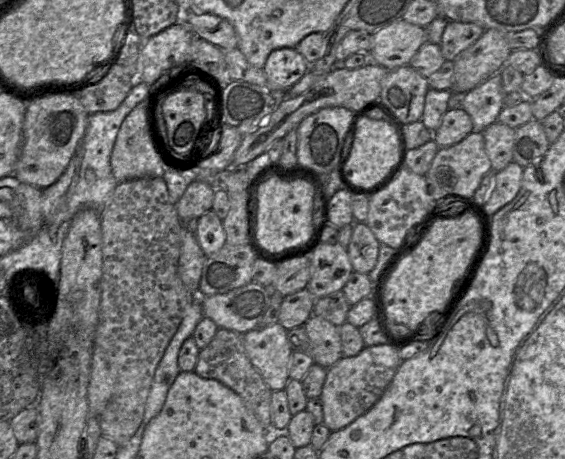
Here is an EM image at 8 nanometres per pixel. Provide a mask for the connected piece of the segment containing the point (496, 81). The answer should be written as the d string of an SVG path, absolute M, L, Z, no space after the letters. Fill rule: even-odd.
M499 73L460 98L460 107L470 116L474 131L483 132L497 122L504 108L505 91Z

